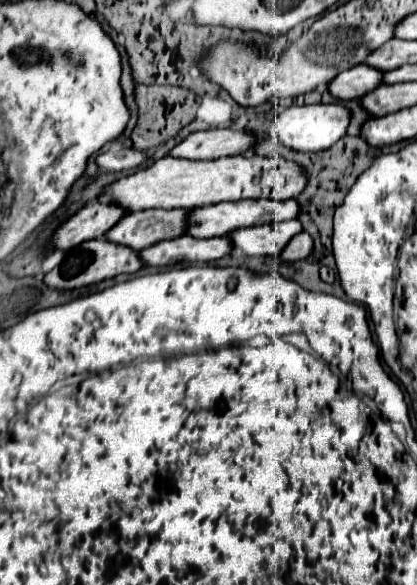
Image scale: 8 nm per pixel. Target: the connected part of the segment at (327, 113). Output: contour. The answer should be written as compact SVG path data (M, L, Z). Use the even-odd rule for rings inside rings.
M291 105L283 111L279 111L271 119L271 127L267 127L269 135L279 141L281 147L291 149L291 151L301 151L301 153L315 153L315 151L325 151L333 143L337 143L349 125L349 113L341 105Z

